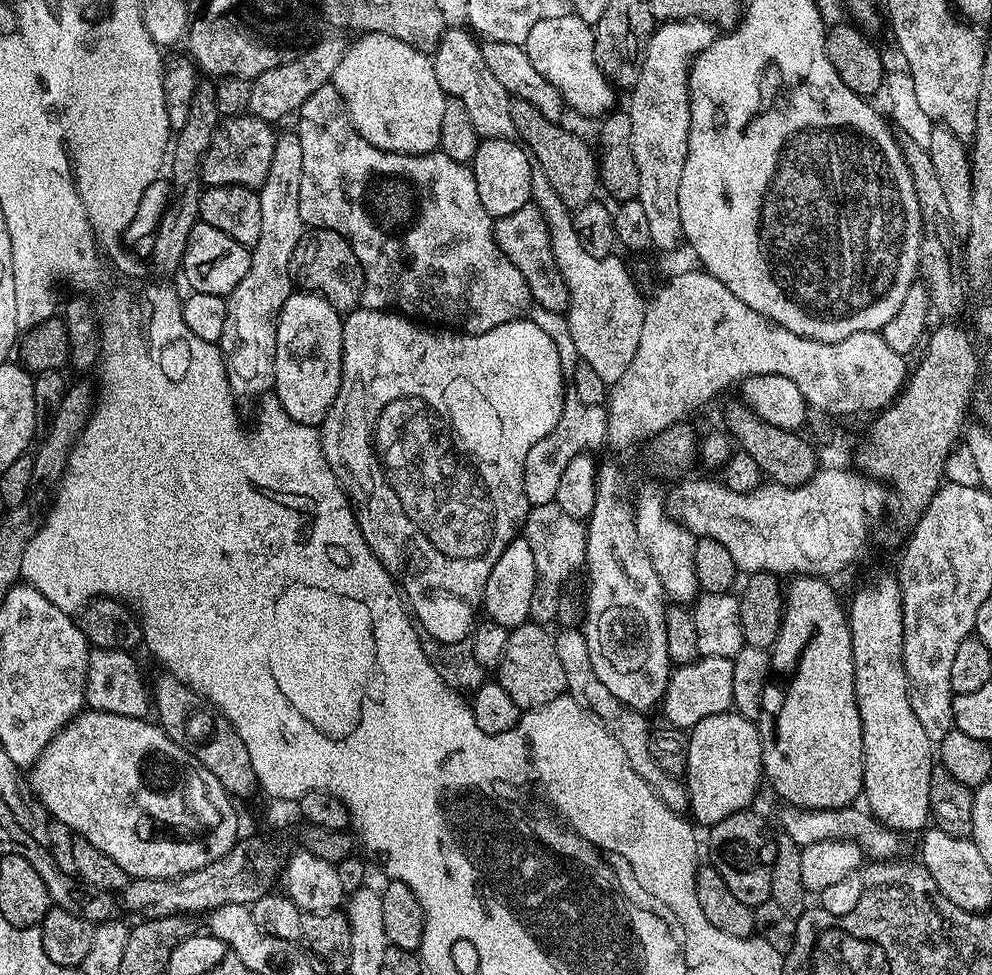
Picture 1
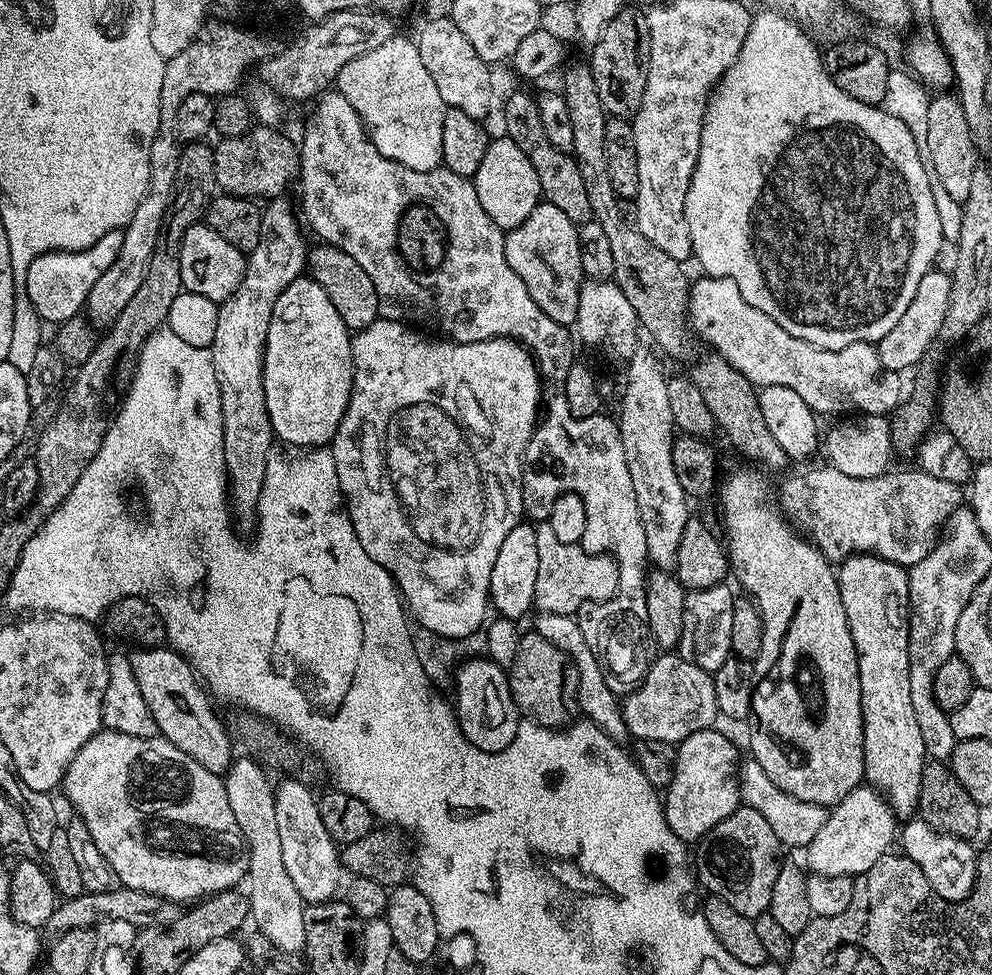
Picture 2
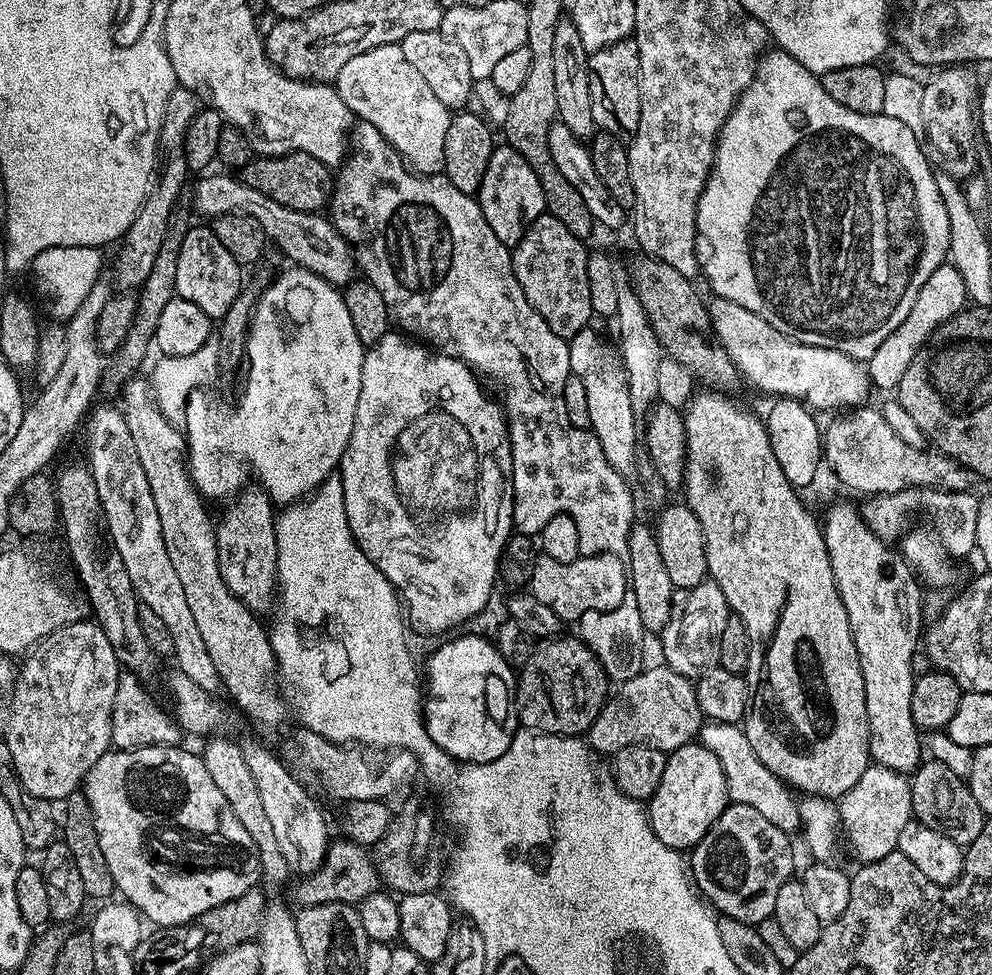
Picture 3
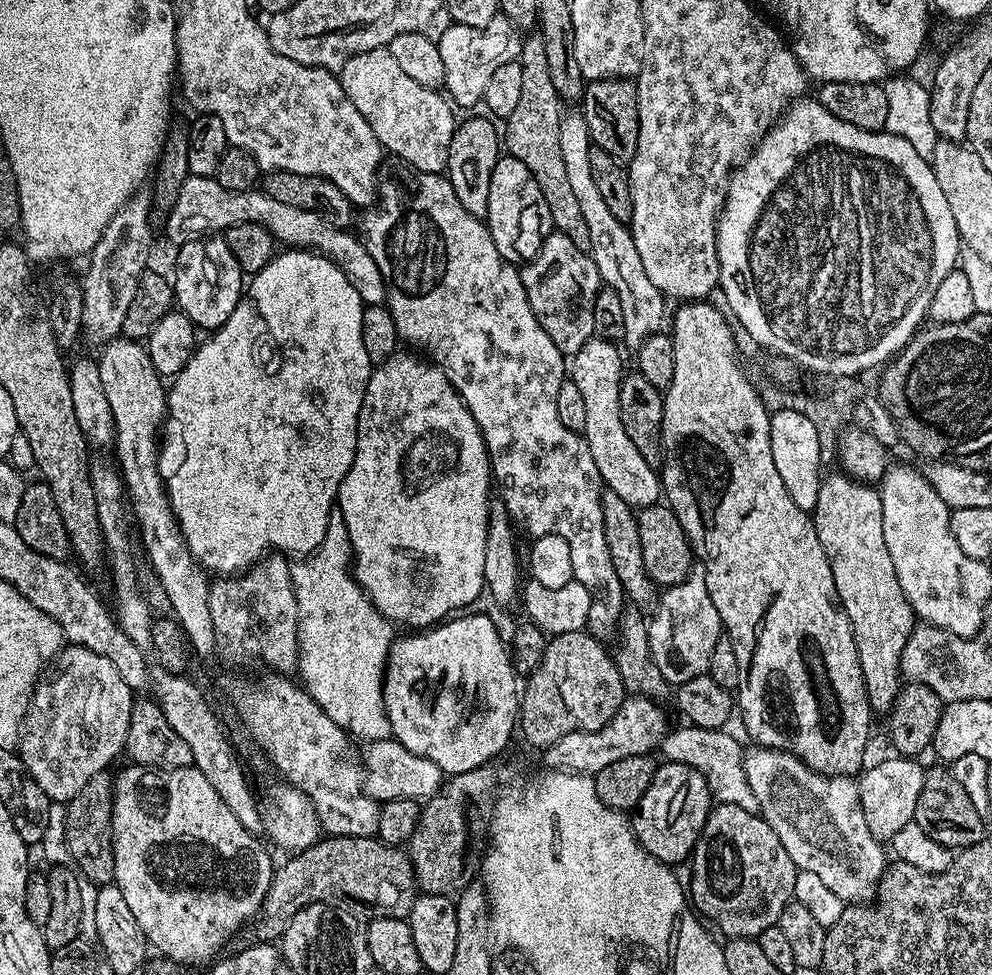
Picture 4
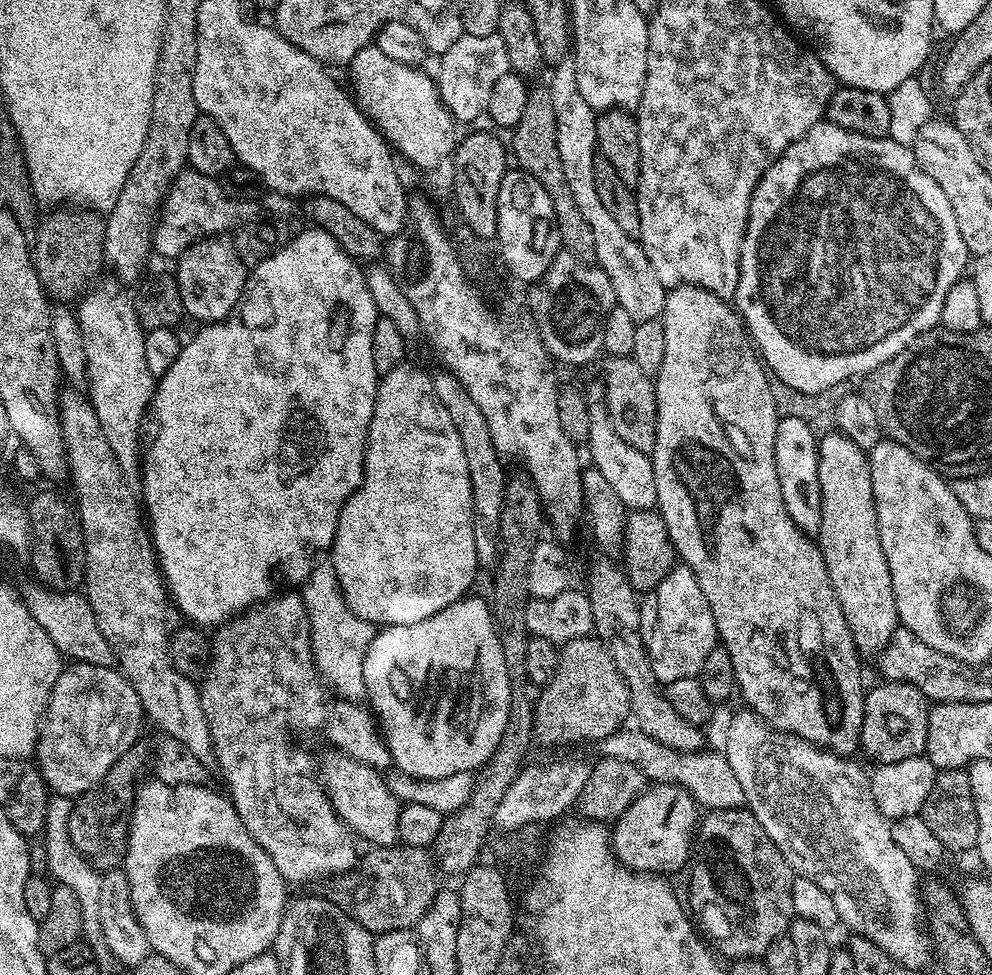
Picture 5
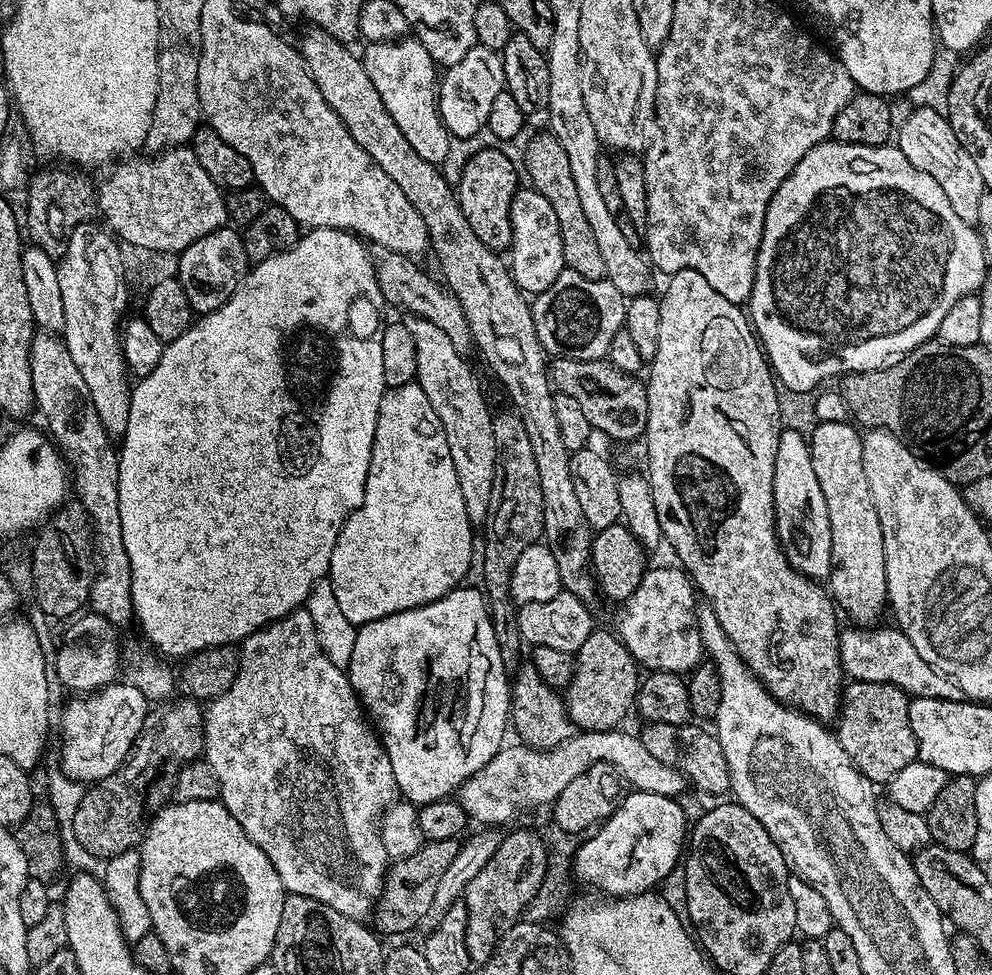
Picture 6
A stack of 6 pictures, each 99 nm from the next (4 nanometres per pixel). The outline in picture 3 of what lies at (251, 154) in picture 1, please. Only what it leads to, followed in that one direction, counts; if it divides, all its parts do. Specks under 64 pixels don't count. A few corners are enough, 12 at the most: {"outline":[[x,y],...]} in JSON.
{"outline":[[309,152],[260,156],[242,169],[246,186],[323,213],[334,172]]}

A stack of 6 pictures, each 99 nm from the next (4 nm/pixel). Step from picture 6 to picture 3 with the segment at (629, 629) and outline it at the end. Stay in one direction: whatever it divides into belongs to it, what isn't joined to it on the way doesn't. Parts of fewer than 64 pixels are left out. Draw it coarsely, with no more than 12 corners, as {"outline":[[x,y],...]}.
{"outline":[[712,579],[677,588],[663,663],[699,678],[720,663],[729,615]]}

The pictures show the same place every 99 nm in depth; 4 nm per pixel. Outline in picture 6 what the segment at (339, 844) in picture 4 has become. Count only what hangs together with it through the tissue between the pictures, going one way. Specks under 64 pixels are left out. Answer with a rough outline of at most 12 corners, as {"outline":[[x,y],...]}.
{"outline":[[429,840],[384,873],[377,933],[420,928],[461,841]]}

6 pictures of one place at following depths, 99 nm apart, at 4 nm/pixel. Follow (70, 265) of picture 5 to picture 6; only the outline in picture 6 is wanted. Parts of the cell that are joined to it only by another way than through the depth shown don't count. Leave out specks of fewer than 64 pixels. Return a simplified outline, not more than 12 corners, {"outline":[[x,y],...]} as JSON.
{"outline":[[52,166],[29,182],[35,247],[63,253],[77,224],[95,221],[98,192],[83,171]]}

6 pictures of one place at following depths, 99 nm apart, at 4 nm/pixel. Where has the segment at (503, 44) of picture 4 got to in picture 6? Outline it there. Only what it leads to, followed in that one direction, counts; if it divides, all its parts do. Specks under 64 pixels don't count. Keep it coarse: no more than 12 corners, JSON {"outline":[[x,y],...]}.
{"outline":[[475,47],[438,80],[448,135],[479,137],[505,91],[500,53]]}

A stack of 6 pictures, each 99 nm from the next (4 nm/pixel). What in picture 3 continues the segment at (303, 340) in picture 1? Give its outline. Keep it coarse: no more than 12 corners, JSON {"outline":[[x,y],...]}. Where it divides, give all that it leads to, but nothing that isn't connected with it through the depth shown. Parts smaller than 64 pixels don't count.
{"outline":[[343,291],[259,293],[236,405],[186,402],[192,487],[312,495],[354,434],[366,346]]}

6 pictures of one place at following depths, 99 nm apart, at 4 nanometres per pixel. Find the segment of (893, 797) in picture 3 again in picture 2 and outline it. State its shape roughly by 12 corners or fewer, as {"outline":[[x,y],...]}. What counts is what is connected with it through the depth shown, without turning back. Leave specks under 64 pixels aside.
{"outline":[[861,786],[808,843],[818,876],[858,877],[889,855],[898,817]]}

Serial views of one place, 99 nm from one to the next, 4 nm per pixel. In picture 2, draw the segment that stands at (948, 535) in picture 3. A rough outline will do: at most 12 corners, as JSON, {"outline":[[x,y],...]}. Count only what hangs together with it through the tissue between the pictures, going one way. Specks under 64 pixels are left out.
{"outline":[[812,468],[778,488],[830,562],[909,569],[962,504],[921,470]]}

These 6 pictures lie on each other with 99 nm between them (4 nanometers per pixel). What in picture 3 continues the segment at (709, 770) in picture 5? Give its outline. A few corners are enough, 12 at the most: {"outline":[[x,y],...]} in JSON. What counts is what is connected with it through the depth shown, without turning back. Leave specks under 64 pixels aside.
{"outline":[[705,723],[698,740],[722,764],[731,803],[778,830],[800,806],[762,766],[740,724]]}

